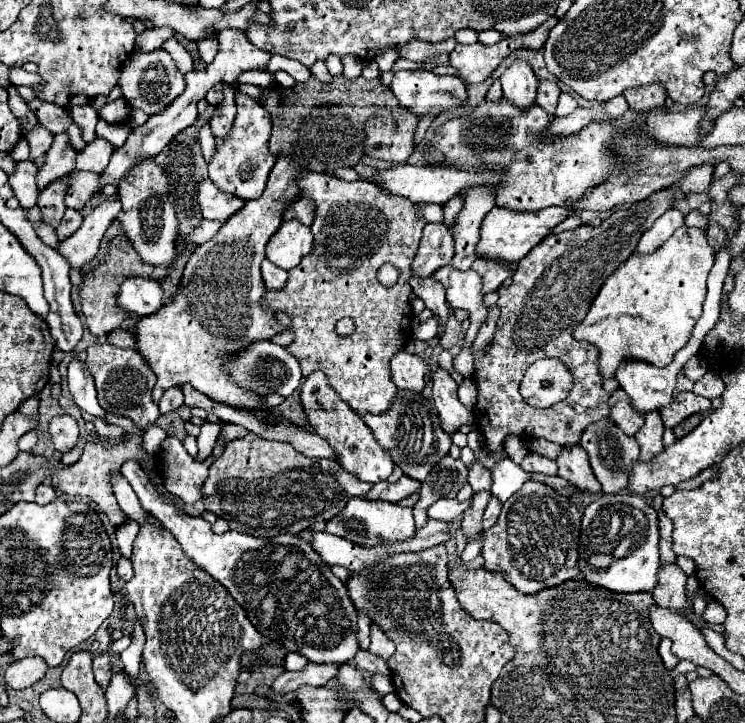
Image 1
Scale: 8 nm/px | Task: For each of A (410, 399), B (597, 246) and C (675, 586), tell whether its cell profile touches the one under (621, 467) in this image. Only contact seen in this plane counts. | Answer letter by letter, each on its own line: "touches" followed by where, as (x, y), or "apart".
A: apart
B: touches (591, 424)
C: apart

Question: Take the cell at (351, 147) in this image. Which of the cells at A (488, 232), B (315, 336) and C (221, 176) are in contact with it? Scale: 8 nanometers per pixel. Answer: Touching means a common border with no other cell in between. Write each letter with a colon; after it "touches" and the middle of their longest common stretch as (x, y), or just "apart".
A: apart
B: touches (318, 171)
C: touches (271, 129)

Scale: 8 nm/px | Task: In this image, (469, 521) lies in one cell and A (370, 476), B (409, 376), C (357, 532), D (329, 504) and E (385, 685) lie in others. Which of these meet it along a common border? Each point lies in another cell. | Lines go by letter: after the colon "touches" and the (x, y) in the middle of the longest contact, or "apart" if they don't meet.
A: apart
B: apart
C: apart
D: apart
E: apart

